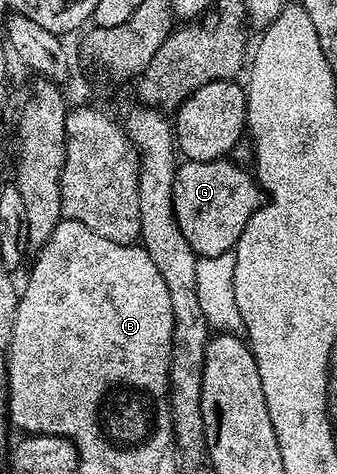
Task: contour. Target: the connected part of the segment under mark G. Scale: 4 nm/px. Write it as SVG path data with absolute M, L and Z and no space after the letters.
M184 160L176 167L176 179L172 185L172 212L178 220L178 228L182 228L182 236L186 236L186 244L197 256L209 258L222 256L222 252L233 249L242 236L250 216L262 205L262 191L259 182L251 173L248 174L240 166L228 162L232 160L217 160L214 162L194 162Z

